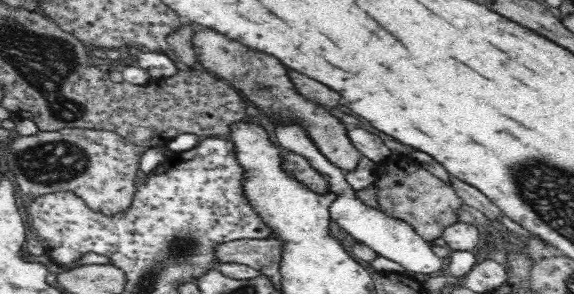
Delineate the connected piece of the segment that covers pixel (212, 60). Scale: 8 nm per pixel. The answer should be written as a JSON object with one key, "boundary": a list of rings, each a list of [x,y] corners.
{"boundary":[[[198,28],[198,32],[194,34],[192,42],[194,42],[196,60],[198,60],[208,72],[212,72],[216,78],[228,80],[236,90],[244,92],[244,96],[246,96],[260,112],[264,112],[266,116],[272,116],[272,120],[276,118],[274,114],[280,114],[280,116],[296,116],[296,120],[300,120],[302,126],[308,128],[308,136],[312,138],[312,142],[318,144],[318,148],[322,150],[324,156],[328,156],[330,162],[334,162],[334,164],[336,164],[338,168],[342,168],[346,174],[358,170],[362,152],[348,140],[348,136],[346,136],[346,126],[344,126],[336,116],[332,116],[332,114],[328,112],[328,108],[320,108],[320,106],[316,106],[316,104],[312,104],[312,102],[308,102],[308,100],[304,100],[300,94],[296,94],[296,88],[292,86],[292,80],[288,80],[286,70],[284,70],[284,66],[282,66],[278,60],[274,60],[272,56],[266,56],[266,54],[262,54],[262,52],[256,52],[256,50],[252,50],[252,48],[246,48],[246,46],[234,42],[234,40],[228,38],[228,36],[220,36],[218,32],[210,32],[210,30],[206,30],[206,28]]]}

